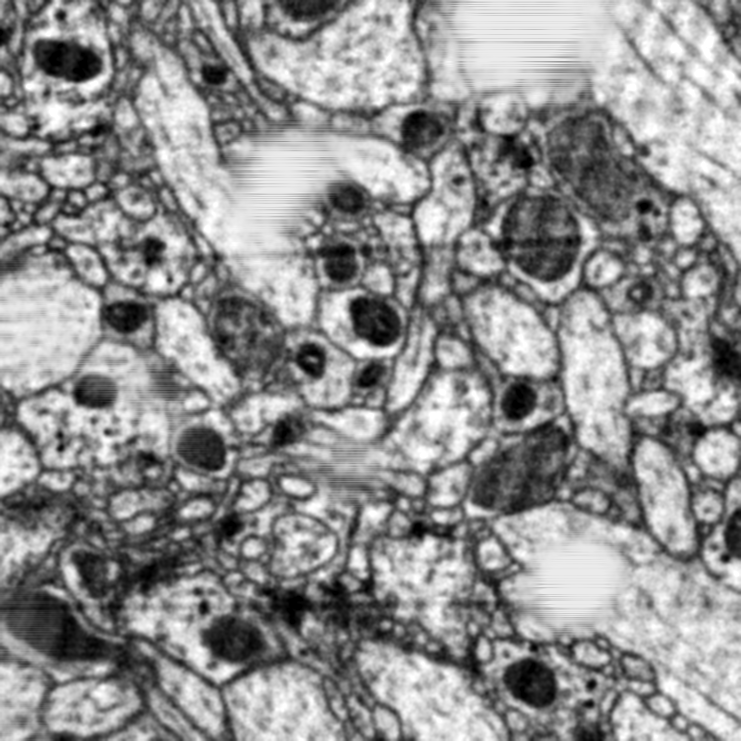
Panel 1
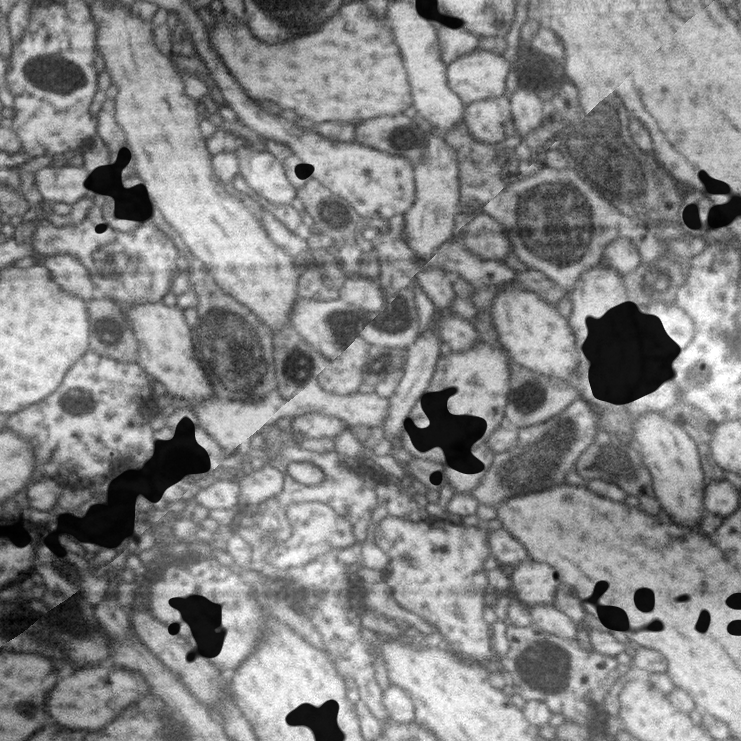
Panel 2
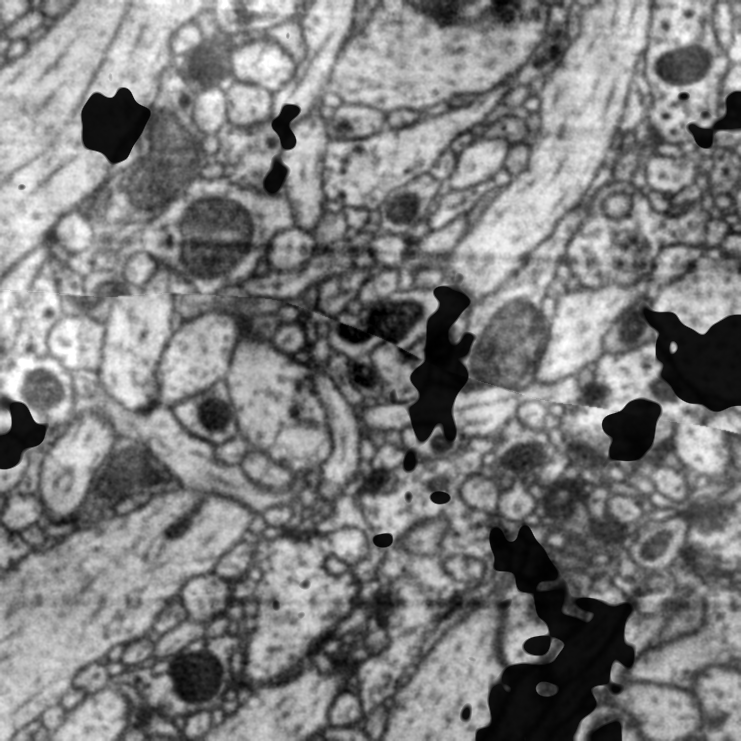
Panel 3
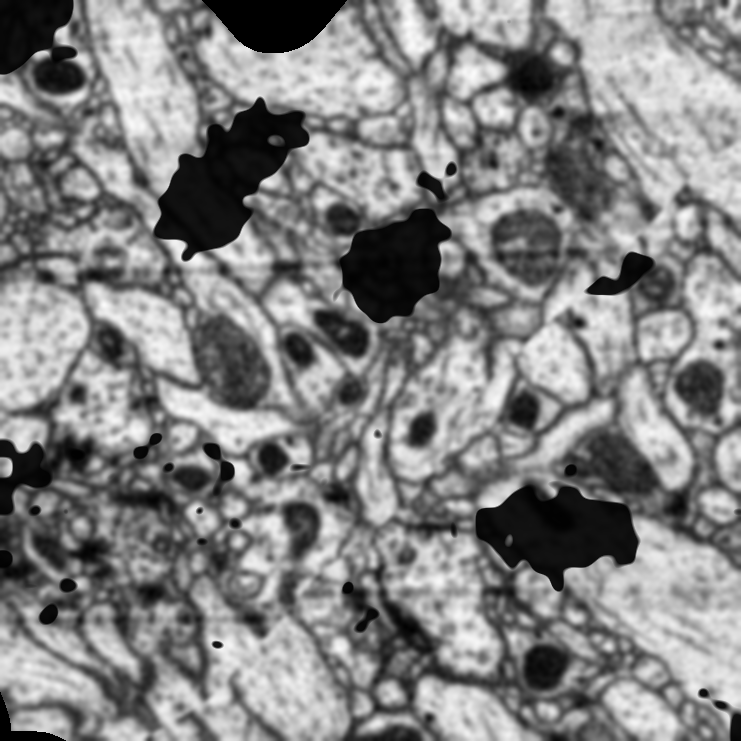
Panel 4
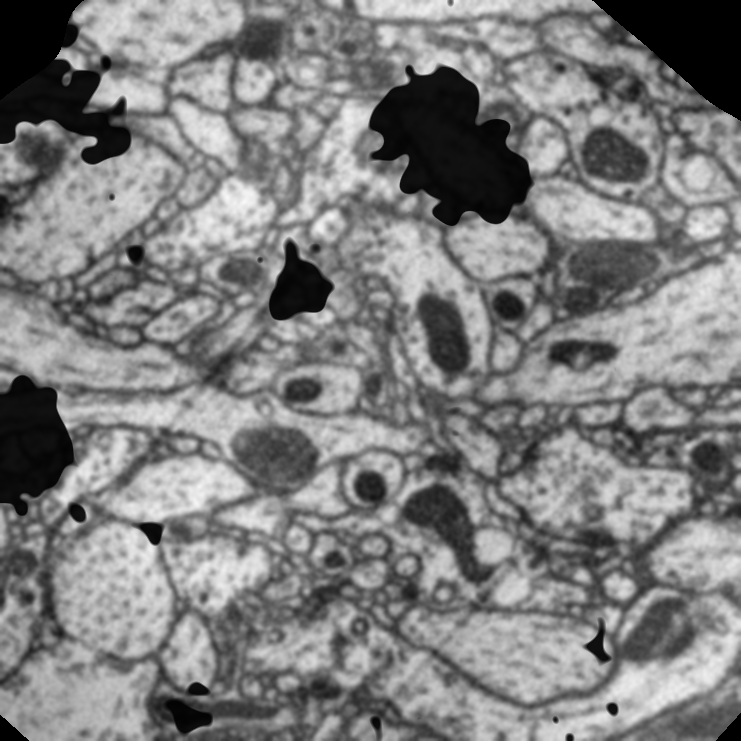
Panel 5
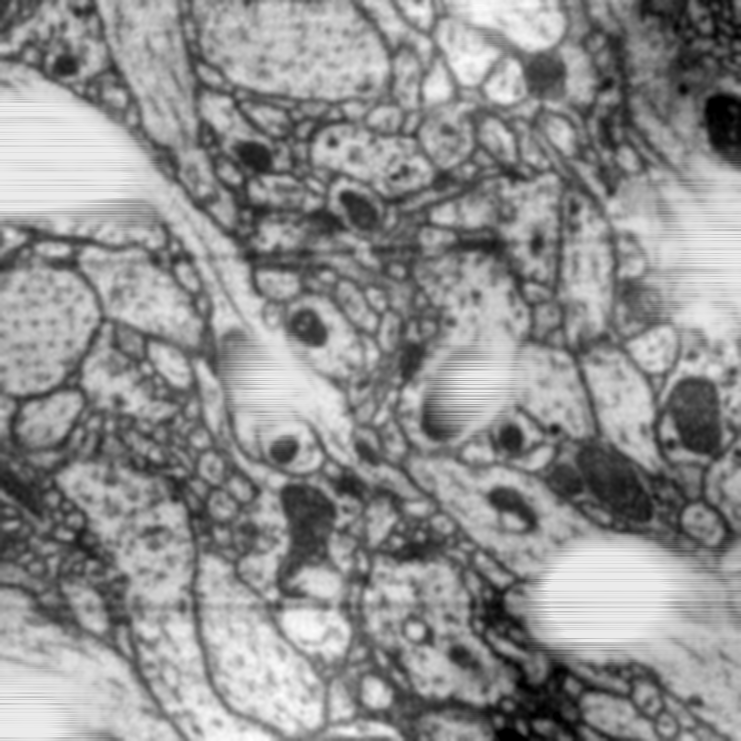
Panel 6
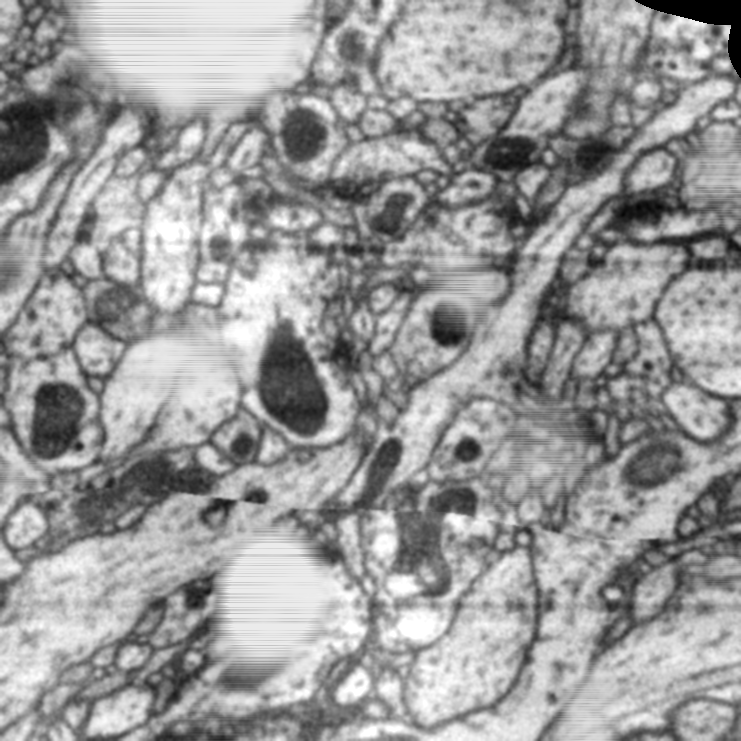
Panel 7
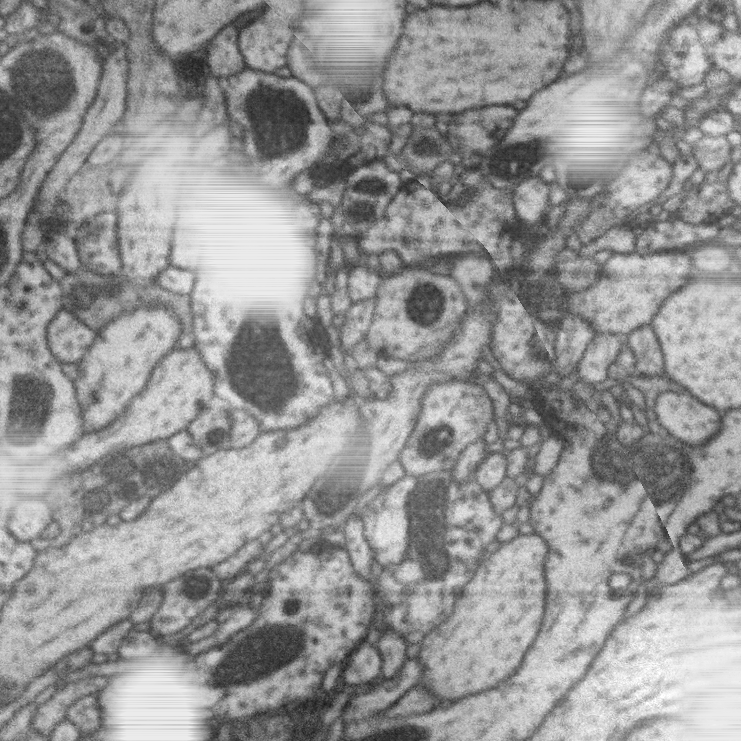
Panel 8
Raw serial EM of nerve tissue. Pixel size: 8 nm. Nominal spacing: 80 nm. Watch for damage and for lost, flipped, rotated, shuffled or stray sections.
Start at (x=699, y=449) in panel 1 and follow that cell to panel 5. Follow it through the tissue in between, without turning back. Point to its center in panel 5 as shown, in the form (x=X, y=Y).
(x=693, y=177)

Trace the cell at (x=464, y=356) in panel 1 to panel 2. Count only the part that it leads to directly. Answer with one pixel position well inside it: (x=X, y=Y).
(x=460, y=335)

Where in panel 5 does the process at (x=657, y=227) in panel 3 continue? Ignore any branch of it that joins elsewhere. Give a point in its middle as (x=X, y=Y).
(x=93, y=463)

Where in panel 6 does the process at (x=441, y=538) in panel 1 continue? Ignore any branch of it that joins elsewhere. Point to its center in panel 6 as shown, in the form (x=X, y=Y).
(x=454, y=666)

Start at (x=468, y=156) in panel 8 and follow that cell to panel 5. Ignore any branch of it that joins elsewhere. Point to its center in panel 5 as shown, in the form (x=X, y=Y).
(x=105, y=286)

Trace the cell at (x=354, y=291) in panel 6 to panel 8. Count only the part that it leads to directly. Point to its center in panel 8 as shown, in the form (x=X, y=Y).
(x=359, y=317)

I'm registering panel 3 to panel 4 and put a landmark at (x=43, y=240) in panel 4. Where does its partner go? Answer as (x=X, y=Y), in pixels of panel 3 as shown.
(x=699, y=230)

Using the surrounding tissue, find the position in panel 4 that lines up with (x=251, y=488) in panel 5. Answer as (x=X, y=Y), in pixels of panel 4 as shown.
(x=191, y=374)

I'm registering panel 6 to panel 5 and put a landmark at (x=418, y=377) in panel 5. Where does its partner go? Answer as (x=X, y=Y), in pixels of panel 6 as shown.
(x=398, y=410)

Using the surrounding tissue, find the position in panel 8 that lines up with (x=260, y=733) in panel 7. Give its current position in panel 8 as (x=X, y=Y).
(x=264, y=721)

